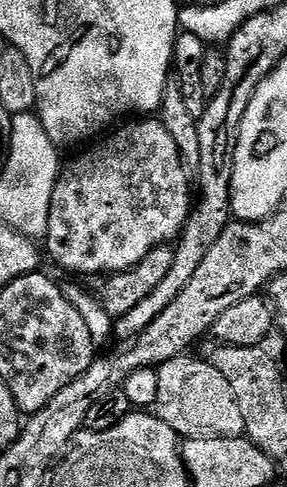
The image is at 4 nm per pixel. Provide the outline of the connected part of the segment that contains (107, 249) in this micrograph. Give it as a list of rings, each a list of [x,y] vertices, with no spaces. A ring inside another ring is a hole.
[[[134,118],[126,123],[118,126],[123,128],[115,127],[114,133],[111,131],[102,138],[107,140],[91,143],[82,150],[87,152],[80,153],[70,165],[67,163],[52,190],[44,248],[46,245],[48,256],[50,251],[51,258],[64,271],[75,272],[74,276],[78,278],[102,278],[136,266],[152,249],[177,241],[192,211],[192,180],[186,177],[188,169],[182,164],[180,150],[162,121],[158,118]]]

